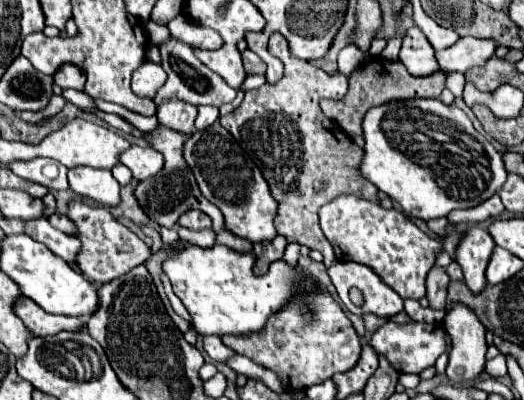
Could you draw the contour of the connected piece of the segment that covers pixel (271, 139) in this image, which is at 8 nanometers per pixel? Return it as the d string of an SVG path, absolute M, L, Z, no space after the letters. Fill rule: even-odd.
M281 33L271 35L269 49L271 55L279 57L285 65L283 79L275 85L265 83L255 91L247 91L243 103L233 113L223 115L219 123L239 141L247 155L257 161L255 165L263 171L271 193L279 201L275 217L277 233L285 235L287 241L297 241L321 251L325 267L331 267L337 259L319 227L319 209L339 195L357 195L377 203L379 193L359 171L365 151L357 147L335 121L325 117L319 107L321 99L343 97L347 93L347 77L341 73L327 75L313 63L295 57Z

